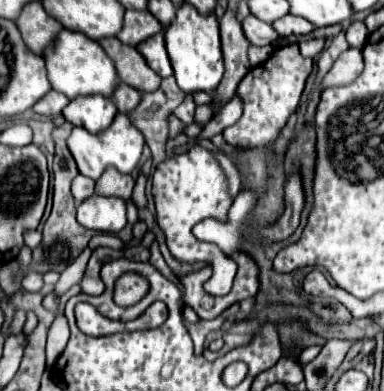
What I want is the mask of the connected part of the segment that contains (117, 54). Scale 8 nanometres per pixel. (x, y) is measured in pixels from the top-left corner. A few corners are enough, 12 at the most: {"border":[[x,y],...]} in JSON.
{"border":[[118,38],[100,46],[114,60],[124,84],[140,92],[160,88],[152,72],[136,48]]}

